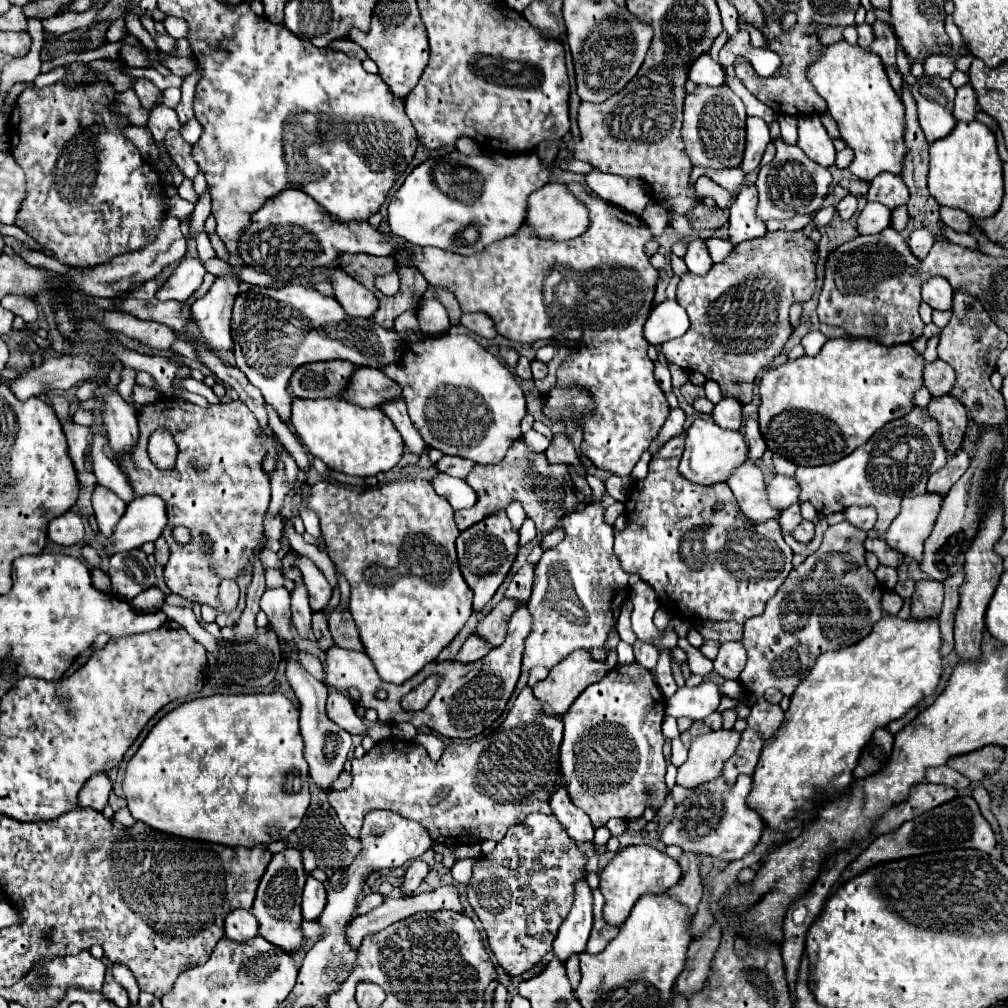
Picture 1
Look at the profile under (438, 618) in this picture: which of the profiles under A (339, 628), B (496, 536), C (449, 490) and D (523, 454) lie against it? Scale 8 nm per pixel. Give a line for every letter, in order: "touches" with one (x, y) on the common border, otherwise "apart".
A: touches (356, 626)
B: touches (461, 571)
C: touches (441, 496)
D: touches (455, 522)

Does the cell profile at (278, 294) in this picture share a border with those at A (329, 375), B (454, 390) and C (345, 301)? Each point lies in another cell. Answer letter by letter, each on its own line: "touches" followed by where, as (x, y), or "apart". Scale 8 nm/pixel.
A: touches (315, 361)
B: touches (397, 360)
C: touches (347, 312)

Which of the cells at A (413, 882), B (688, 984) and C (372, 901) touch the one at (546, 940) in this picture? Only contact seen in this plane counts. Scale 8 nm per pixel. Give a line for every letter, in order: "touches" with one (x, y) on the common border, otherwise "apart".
A: apart
B: apart
C: apart

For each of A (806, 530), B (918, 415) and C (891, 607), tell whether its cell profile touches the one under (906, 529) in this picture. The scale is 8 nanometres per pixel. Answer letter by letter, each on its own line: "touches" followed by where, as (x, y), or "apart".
A: apart
B: touches (900, 509)
C: apart

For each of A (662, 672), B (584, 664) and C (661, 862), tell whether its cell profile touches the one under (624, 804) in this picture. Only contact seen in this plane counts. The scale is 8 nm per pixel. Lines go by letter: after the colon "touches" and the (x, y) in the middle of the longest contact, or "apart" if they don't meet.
A: touches (658, 686)
B: touches (583, 691)
C: apart

